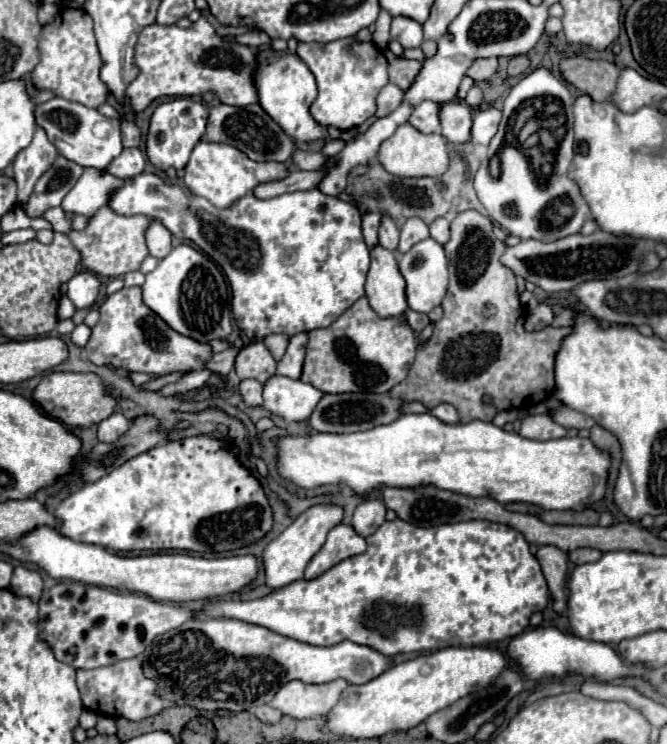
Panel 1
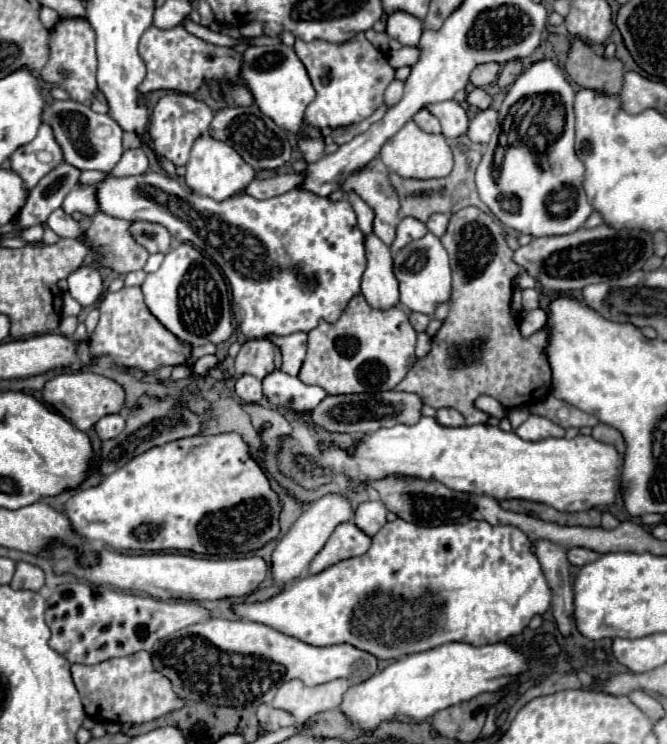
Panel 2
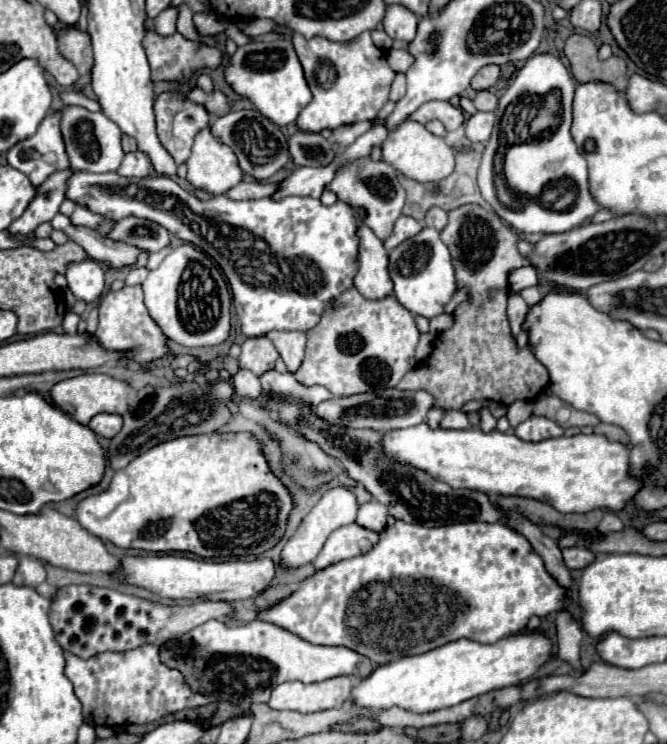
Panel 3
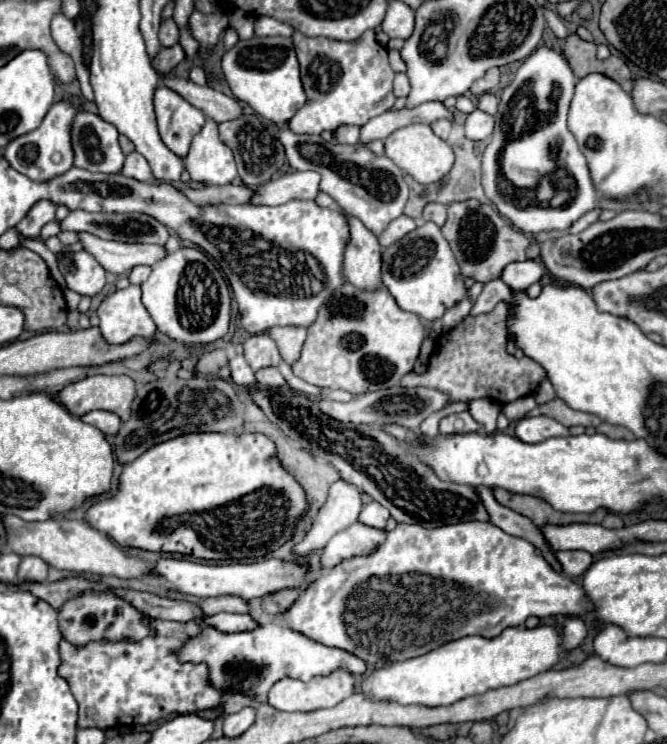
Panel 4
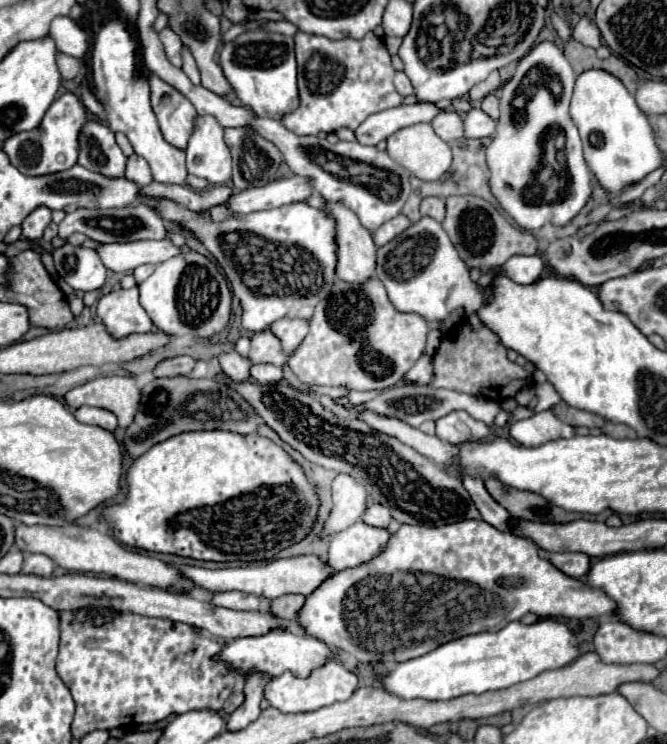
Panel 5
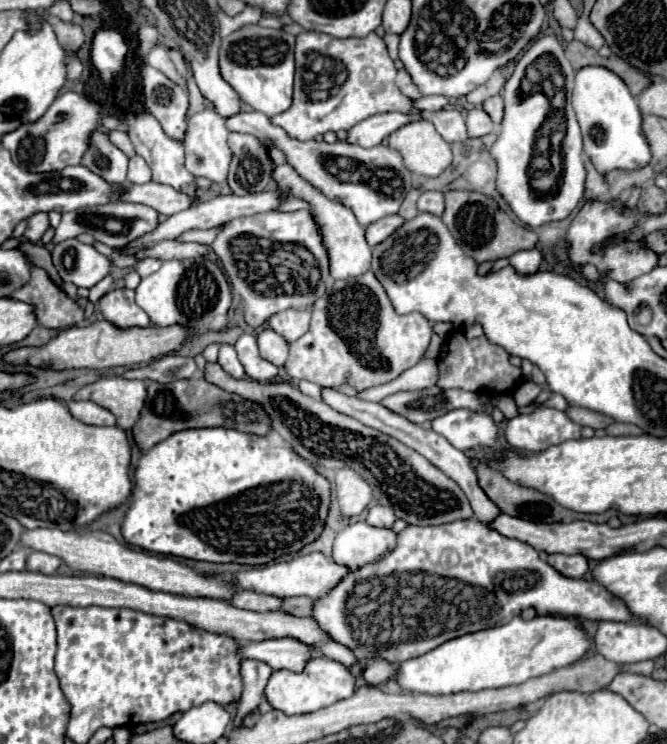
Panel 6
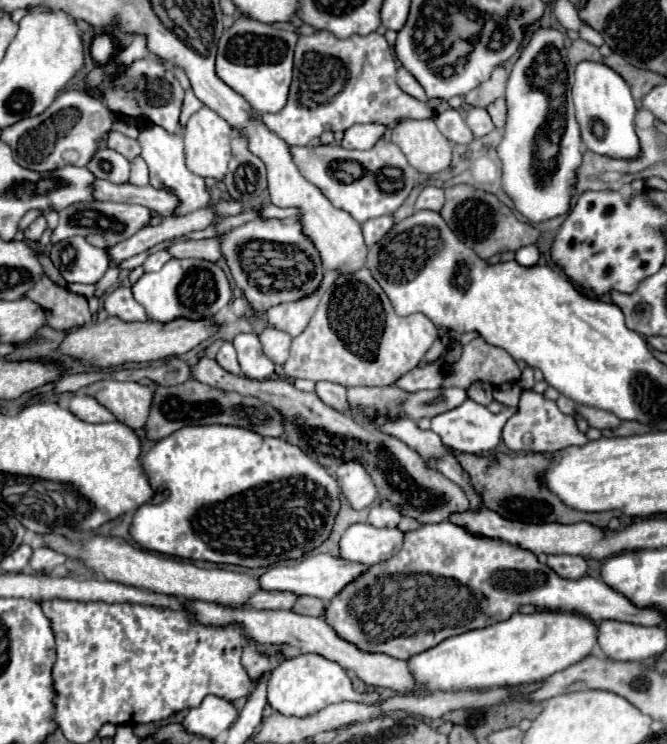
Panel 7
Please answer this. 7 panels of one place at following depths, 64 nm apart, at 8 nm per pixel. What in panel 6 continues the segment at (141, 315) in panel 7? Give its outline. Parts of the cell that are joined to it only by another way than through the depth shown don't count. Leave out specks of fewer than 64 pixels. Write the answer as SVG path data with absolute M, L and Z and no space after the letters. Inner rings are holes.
M128 288L110 290L106 296L102 296L98 306L100 306L100 312L104 314L104 318L120 328L150 324L148 314L134 300L134 290L128 290Z

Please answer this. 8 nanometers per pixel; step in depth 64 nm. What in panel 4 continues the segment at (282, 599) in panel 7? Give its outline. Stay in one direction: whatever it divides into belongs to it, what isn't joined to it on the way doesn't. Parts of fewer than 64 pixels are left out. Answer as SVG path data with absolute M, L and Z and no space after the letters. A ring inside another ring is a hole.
M214 596L206 598L202 602L202 610L206 614L218 614L218 612L248 612L250 604L248 600L240 596Z

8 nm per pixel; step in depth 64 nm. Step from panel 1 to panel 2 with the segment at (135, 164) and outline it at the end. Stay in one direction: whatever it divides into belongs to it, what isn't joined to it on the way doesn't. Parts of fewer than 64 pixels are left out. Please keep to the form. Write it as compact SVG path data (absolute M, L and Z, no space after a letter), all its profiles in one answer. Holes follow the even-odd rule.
M142 148L126 150L122 160L112 170L114 176L138 176L138 174L144 174L144 172L148 172L148 158L146 158Z

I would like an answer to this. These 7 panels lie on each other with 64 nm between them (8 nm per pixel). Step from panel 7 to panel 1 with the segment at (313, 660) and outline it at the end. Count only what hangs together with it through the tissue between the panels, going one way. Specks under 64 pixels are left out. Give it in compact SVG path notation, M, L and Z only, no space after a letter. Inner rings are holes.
M292 680L278 690L272 700L272 708L278 708L282 714L296 720L322 716L336 706L336 700L340 700L340 692L344 692L346 686L346 680L332 680L318 686Z

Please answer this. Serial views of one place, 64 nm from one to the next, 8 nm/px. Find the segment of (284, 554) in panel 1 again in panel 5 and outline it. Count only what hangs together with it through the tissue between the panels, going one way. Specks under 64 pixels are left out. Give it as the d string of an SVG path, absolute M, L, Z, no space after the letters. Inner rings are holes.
M338 474L332 482L332 500L334 508L326 522L326 530L322 532L324 536L332 536L360 520L368 502L368 490L352 476Z

